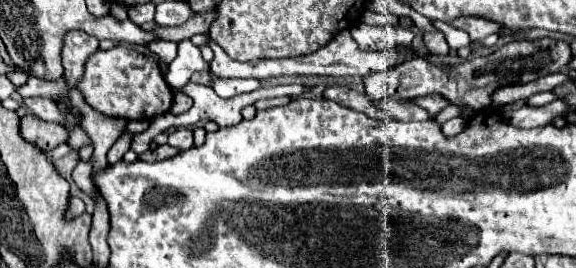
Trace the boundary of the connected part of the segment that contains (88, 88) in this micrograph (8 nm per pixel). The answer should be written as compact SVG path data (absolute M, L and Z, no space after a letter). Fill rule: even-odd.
M113 47L109 51L97 49L87 57L83 77L77 83L77 89L85 101L99 113L117 119L155 119L169 111L173 103L173 91L167 85L157 59L143 55L131 47Z

